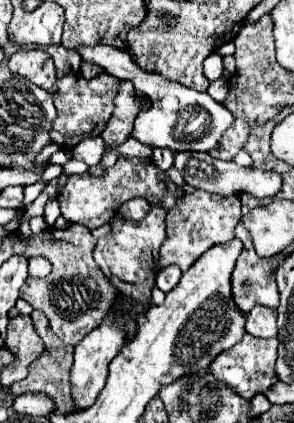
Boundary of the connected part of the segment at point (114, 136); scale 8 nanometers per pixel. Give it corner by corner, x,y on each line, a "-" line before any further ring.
121,81
117,99
115,99
115,111
105,127
105,131
101,133
103,141
107,143
107,153
117,149
119,145
123,145
131,131
133,131
133,121
137,117
137,113
141,111
141,105
145,101
141,101
141,97
137,97
133,85
129,81

